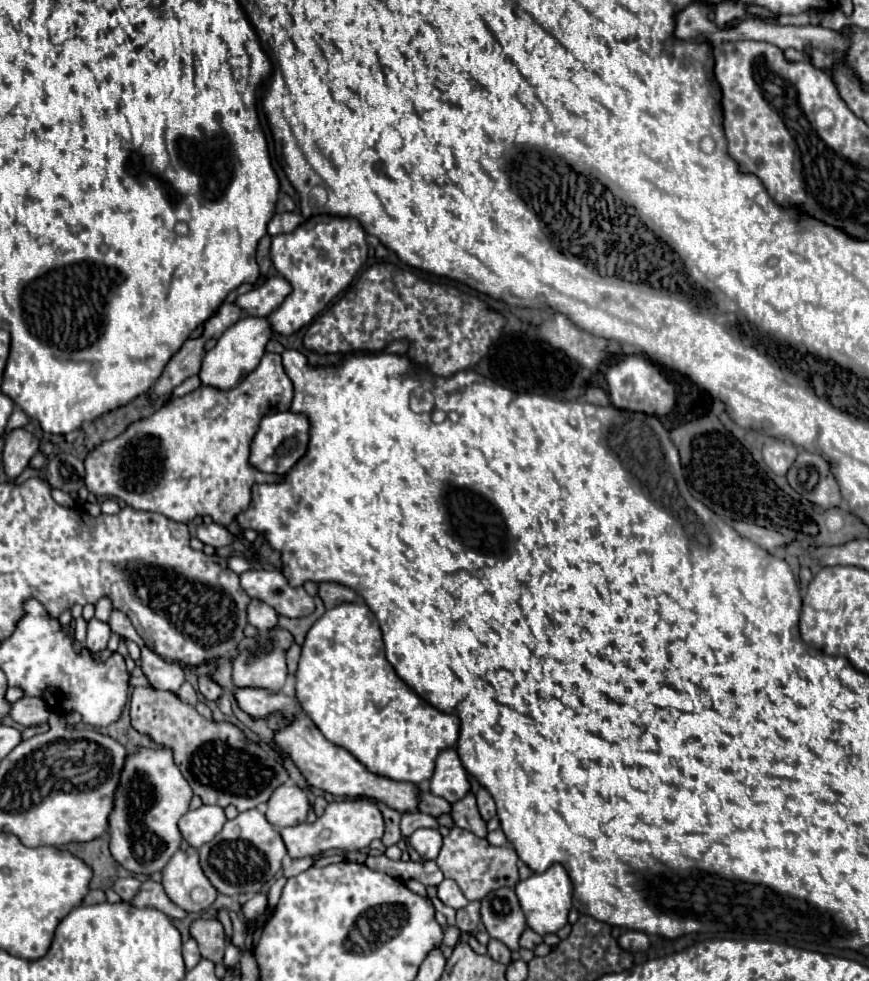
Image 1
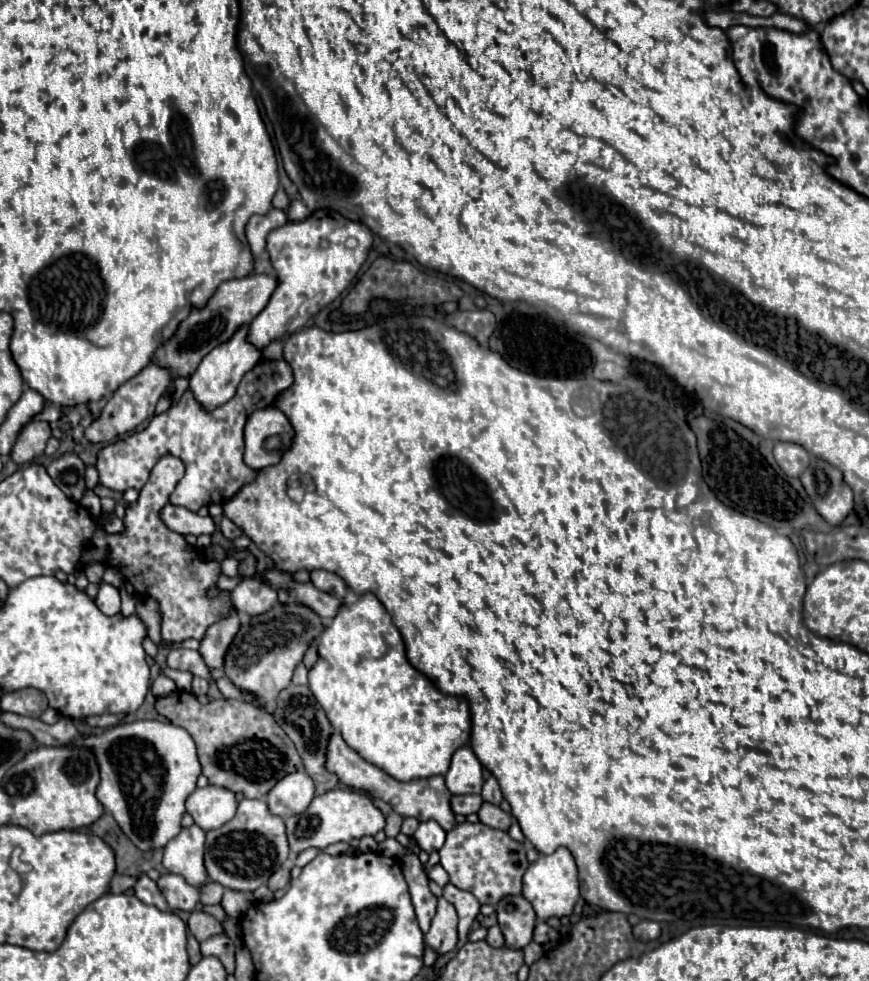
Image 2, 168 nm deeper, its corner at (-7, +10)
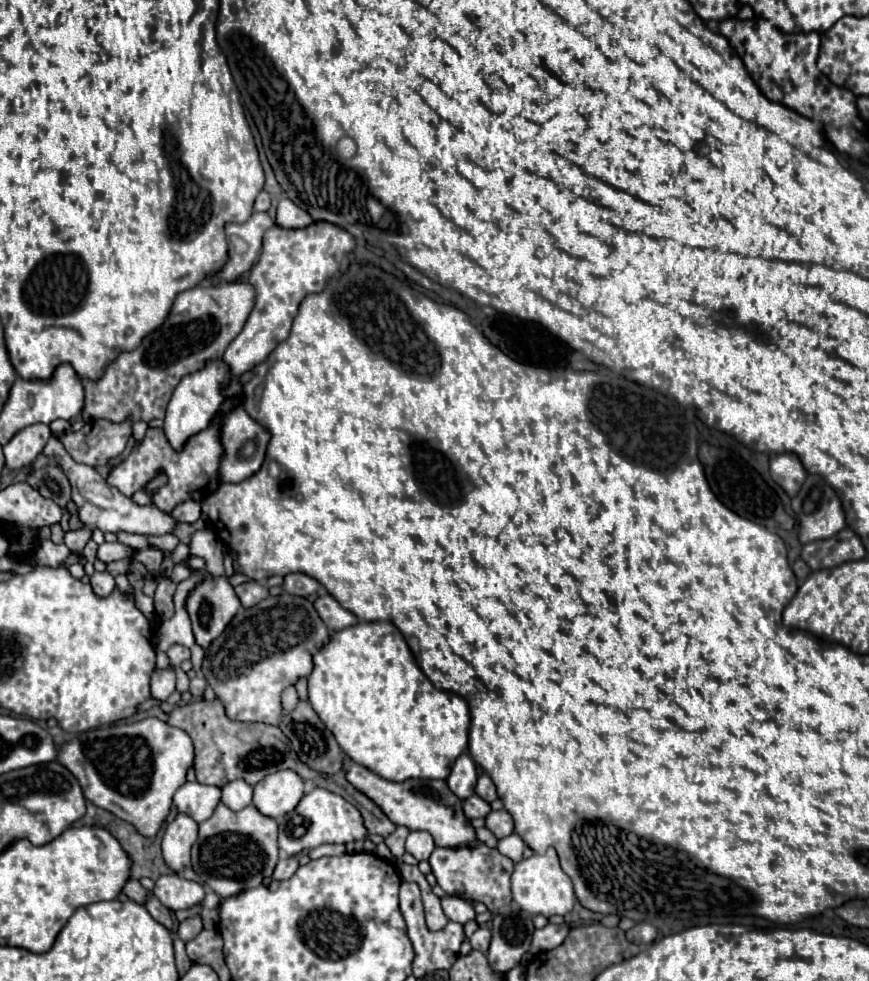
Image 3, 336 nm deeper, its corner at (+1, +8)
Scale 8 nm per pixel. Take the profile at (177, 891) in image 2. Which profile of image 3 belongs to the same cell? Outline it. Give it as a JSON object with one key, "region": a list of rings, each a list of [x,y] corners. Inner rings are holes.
{"region":[[[166,874],[156,880],[154,894],[168,910],[176,912],[182,908],[192,908],[194,904],[202,902],[206,890],[196,882],[180,878],[178,874]]]}

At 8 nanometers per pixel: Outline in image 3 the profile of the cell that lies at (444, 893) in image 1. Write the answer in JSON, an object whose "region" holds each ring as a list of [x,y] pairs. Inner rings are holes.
{"region":[[[444,896],[442,898],[442,908],[444,908],[444,914],[448,916],[448,920],[458,922],[458,924],[474,920],[474,916],[476,916],[472,904],[458,898],[458,896]]]}

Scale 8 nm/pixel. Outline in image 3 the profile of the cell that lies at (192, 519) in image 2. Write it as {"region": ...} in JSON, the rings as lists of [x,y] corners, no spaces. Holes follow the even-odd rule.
{"region":[[[51,436],[47,441],[43,453],[56,459],[59,466],[66,474],[72,486],[72,500],[78,504],[80,508],[80,518],[84,522],[84,528],[78,532],[66,532],[64,534],[64,544],[72,550],[72,552],[82,552],[84,544],[88,542],[88,538],[92,536],[92,526],[100,528],[102,532],[134,532],[134,534],[148,534],[148,536],[164,536],[174,532],[178,520],[168,514],[162,512],[156,504],[148,504],[148,506],[136,506],[128,496],[120,494],[114,486],[106,484],[104,486],[104,478],[86,464],[77,463],[66,452],[62,443],[55,436]],[[104,486],[104,488],[102,488]]]}

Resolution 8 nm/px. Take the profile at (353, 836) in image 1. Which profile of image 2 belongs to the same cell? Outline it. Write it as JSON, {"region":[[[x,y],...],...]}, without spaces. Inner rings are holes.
{"region":[[[334,788],[314,796],[314,800],[310,802],[310,806],[304,810],[302,816],[300,814],[290,816],[284,818],[284,822],[286,822],[288,844],[294,854],[300,854],[306,848],[324,850],[326,846],[336,842],[350,842],[354,838],[374,836],[384,828],[384,816],[378,808],[374,808],[370,796],[350,788]]]}

